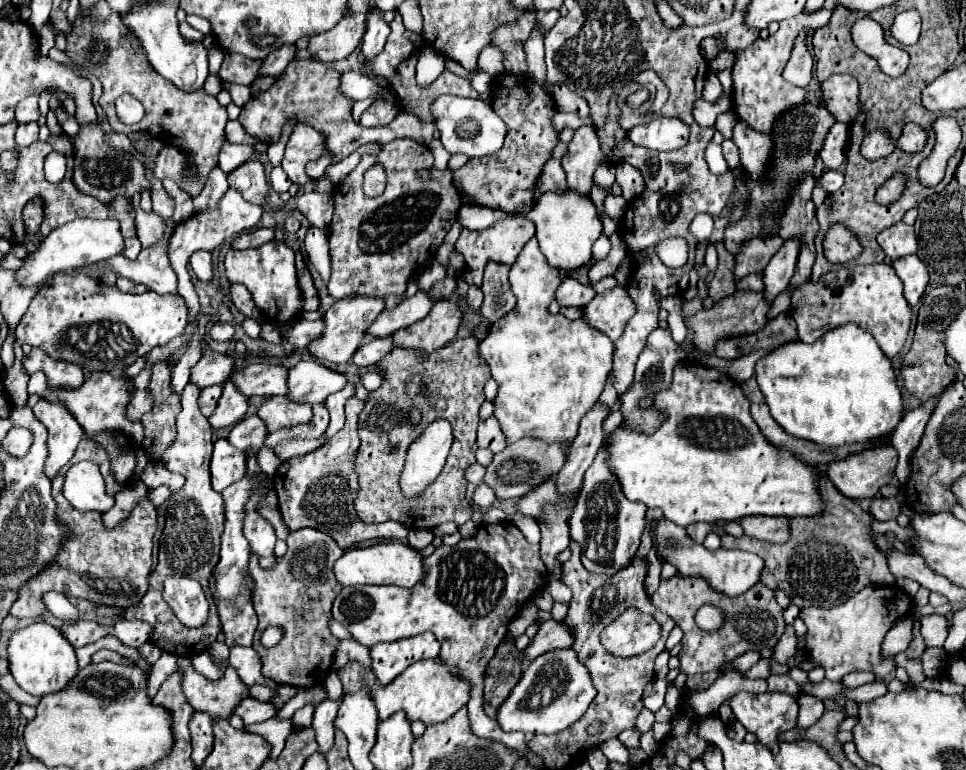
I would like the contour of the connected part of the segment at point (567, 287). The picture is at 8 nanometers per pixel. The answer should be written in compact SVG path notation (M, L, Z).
M565 277L561 285L555 291L555 301L561 307L585 307L595 297L595 291L591 285L583 285L577 279Z

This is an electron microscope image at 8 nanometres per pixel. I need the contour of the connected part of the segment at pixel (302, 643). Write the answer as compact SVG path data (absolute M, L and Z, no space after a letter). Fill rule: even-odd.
M301 529L289 535L287 553L277 559L275 569L261 569L257 557L251 557L251 577L255 581L253 605L259 617L257 637L253 649L259 653L263 663L263 677L291 687L315 687L321 685L329 673L337 639L329 631L331 605L341 585L333 577L333 563L343 555L343 549L327 533L315 529ZM269 625L281 625L285 637L279 645L267 649L259 637Z

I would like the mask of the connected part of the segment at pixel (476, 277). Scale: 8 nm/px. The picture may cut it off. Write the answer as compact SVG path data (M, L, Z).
M511 215L507 219L501 219L497 223L493 223L489 229L483 229L483 231L469 231L469 229L463 229L457 243L455 243L455 249L459 255L463 255L465 259L465 269L461 271L461 277L469 283L469 285L475 285L475 287L481 287L481 279L483 279L483 271L487 267L489 261L495 261L495 263L503 263L503 265L513 265L513 261L517 259L519 251L523 249L523 245L535 235L535 229L533 229L533 221L525 219L525 217L519 217L519 215Z

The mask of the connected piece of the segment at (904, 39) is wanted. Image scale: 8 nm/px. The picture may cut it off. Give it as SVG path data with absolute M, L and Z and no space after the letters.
M912 9L901 12L895 19L891 31L901 45L913 45L919 39L919 27L921 27L921 17Z

